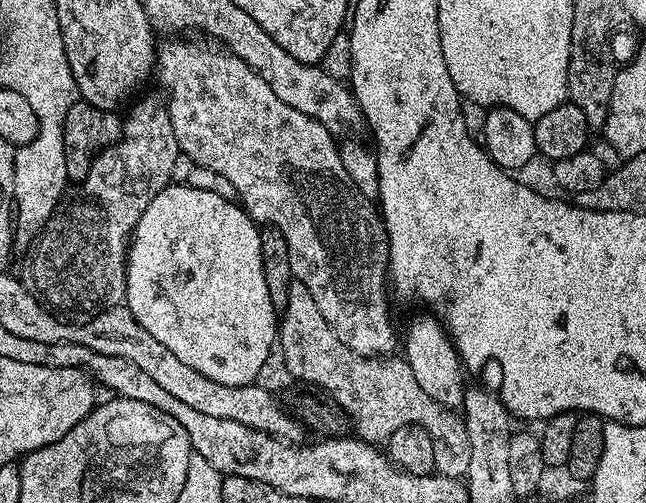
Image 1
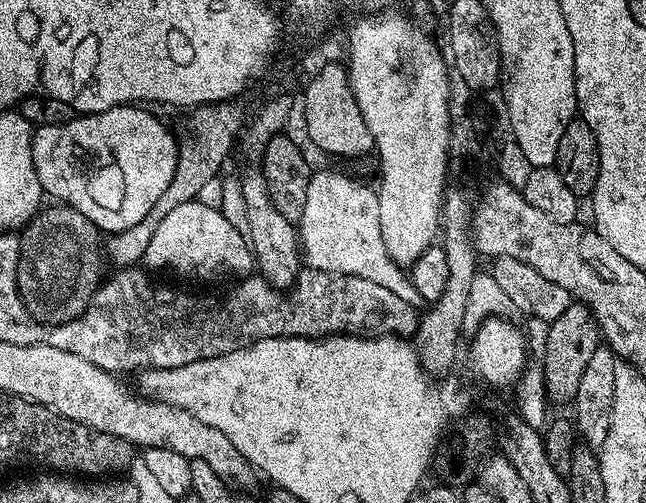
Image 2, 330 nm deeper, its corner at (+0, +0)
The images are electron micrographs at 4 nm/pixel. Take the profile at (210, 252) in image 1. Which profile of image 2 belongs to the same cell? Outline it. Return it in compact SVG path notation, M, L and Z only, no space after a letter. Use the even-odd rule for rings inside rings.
M197 199L174 206L174 210L158 222L158 230L154 230L150 246L146 246L143 263L149 269L168 267L180 276L197 276L200 280L224 280L227 276L243 278L254 272L247 235L234 230L220 209L204 206Z

